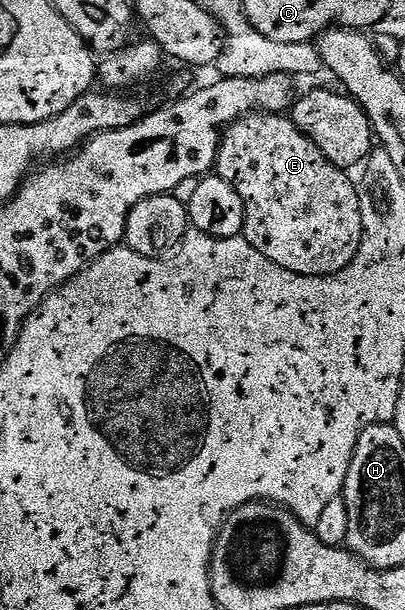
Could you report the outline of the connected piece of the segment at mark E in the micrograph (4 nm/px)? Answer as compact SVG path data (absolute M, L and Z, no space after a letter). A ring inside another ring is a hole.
M252 112L244 114L243 117L232 122L230 126L224 129L223 141L219 143L219 155L215 161L215 170L218 177L223 178L229 184L233 184L233 188L237 188L237 192L245 204L245 224L243 225L242 237L246 238L249 244L253 244L253 248L257 248L257 252L261 252L261 256L273 260L273 264L282 266L289 272L324 278L327 274L341 272L351 263L353 256L357 256L363 239L363 206L359 202L360 191L355 190L354 184L351 183L350 177L352 175L341 167L334 166L323 155L321 148L317 148L317 144L313 144L313 140L309 140L309 136L305 136L299 131L297 124L292 122L290 117L283 114Z

